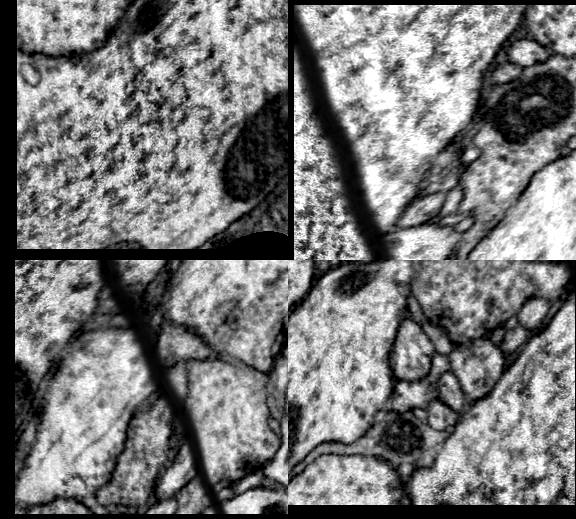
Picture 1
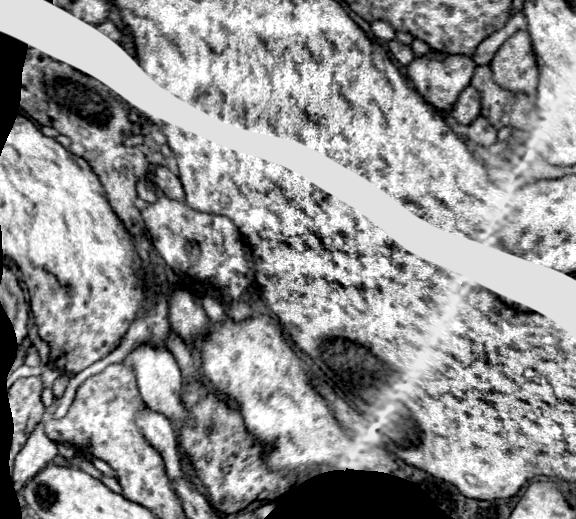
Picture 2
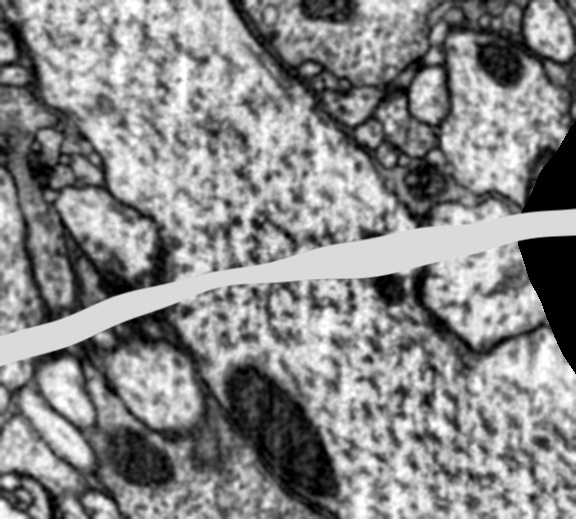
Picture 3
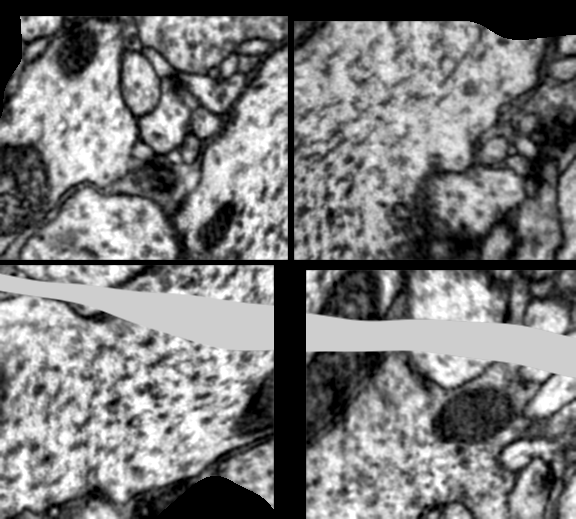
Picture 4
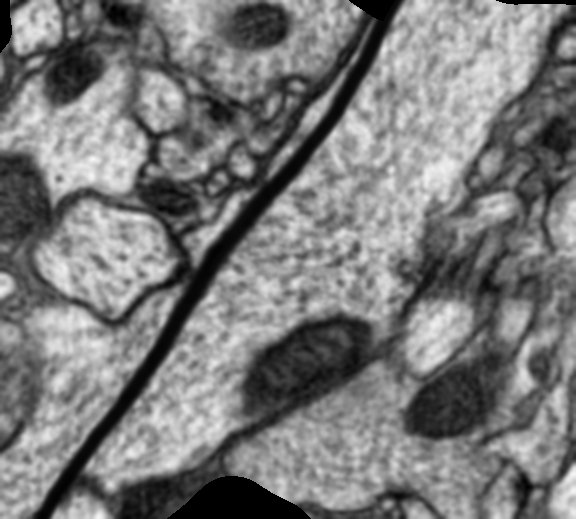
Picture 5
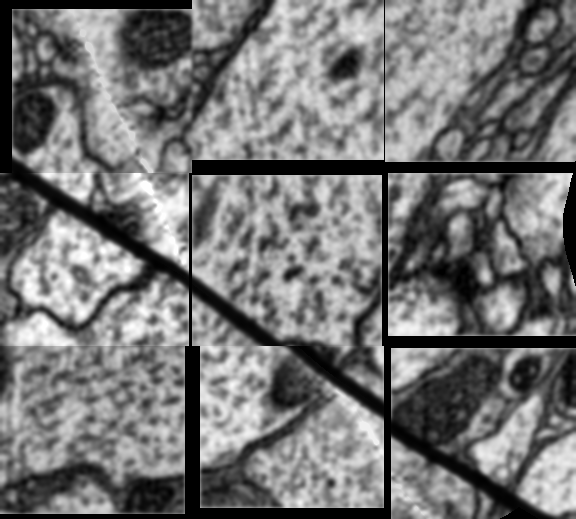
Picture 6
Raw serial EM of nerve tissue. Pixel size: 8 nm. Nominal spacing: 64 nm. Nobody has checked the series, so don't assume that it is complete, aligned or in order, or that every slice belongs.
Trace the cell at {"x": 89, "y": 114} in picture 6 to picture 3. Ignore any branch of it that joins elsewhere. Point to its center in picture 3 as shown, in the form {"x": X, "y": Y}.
{"x": 427, "y": 99}

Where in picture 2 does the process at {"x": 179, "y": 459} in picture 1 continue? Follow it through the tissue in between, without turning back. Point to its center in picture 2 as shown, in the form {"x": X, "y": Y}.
{"x": 157, "y": 430}

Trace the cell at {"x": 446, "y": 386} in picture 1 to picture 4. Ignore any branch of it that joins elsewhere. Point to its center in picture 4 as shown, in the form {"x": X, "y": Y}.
{"x": 205, "y": 124}

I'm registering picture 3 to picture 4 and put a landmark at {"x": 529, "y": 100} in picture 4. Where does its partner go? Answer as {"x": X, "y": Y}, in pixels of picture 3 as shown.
{"x": 41, "y": 109}

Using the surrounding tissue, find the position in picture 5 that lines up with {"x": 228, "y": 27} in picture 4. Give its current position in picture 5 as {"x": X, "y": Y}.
{"x": 278, "y": 60}

